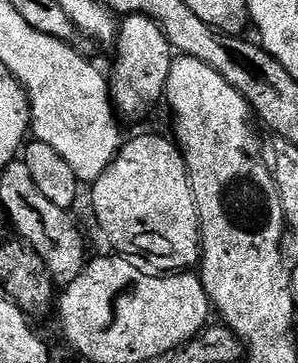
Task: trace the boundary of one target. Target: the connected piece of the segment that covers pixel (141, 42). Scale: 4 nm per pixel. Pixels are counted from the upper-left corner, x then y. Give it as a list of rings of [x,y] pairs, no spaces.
[[[147,16],[121,17],[116,37],[117,48],[114,69],[108,72],[110,101],[119,117],[138,116],[165,97],[168,70],[176,53],[161,26]]]

